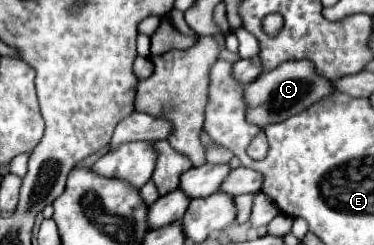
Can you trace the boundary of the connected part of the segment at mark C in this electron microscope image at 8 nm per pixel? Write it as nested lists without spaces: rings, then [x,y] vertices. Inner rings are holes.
[[[308,60],[306,62],[282,62],[278,68],[270,70],[270,72],[262,72],[254,82],[250,82],[246,86],[246,90],[244,90],[246,120],[254,122],[256,126],[268,126],[268,124],[282,122],[286,118],[302,112],[310,104],[318,102],[326,94],[330,94],[332,92],[330,84],[332,84],[330,80],[326,80],[314,72],[314,64]]]

